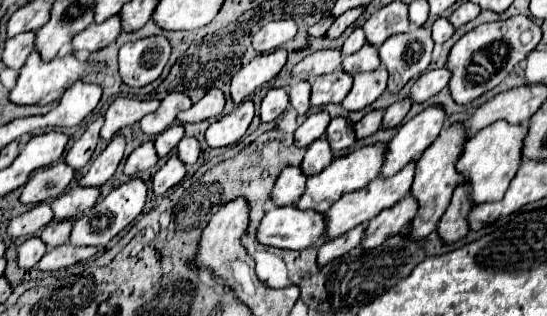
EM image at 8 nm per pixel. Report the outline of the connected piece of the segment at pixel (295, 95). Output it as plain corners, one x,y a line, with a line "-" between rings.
305,80
293,82
291,86
287,86
289,98
291,98
291,106
297,110
297,114
307,114
311,108
309,96
311,96
311,84

